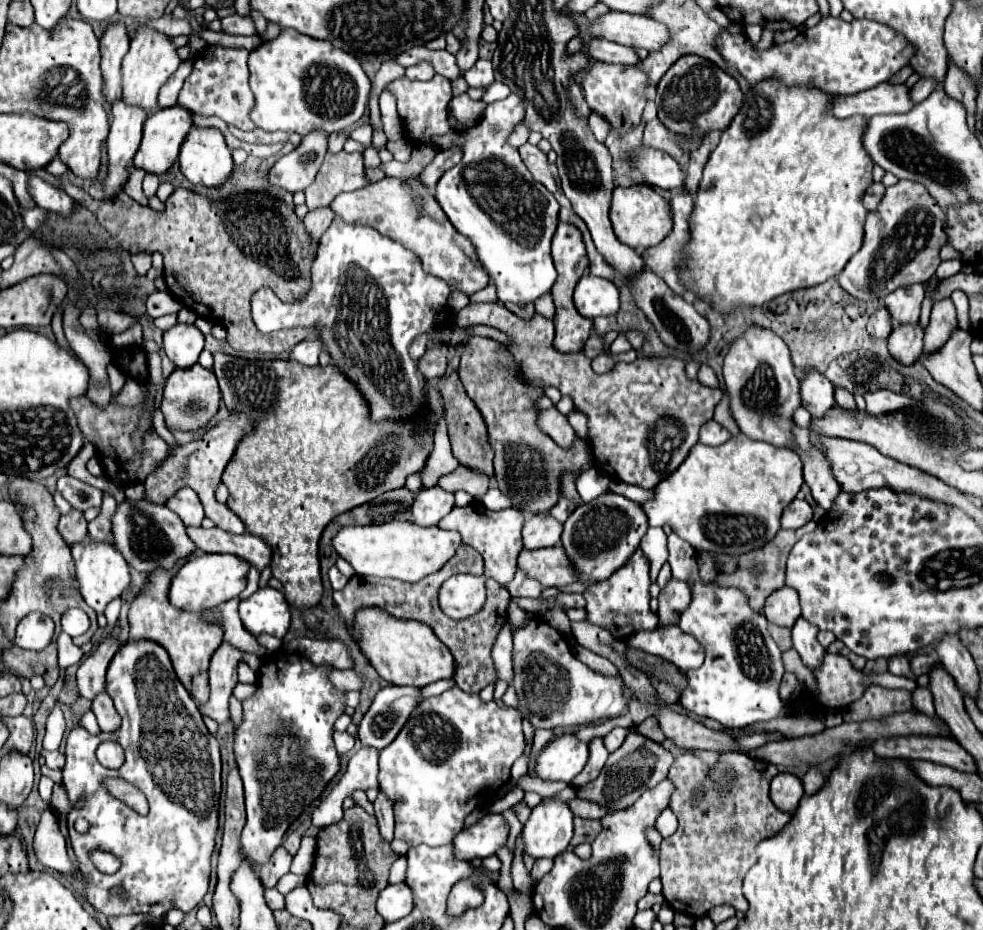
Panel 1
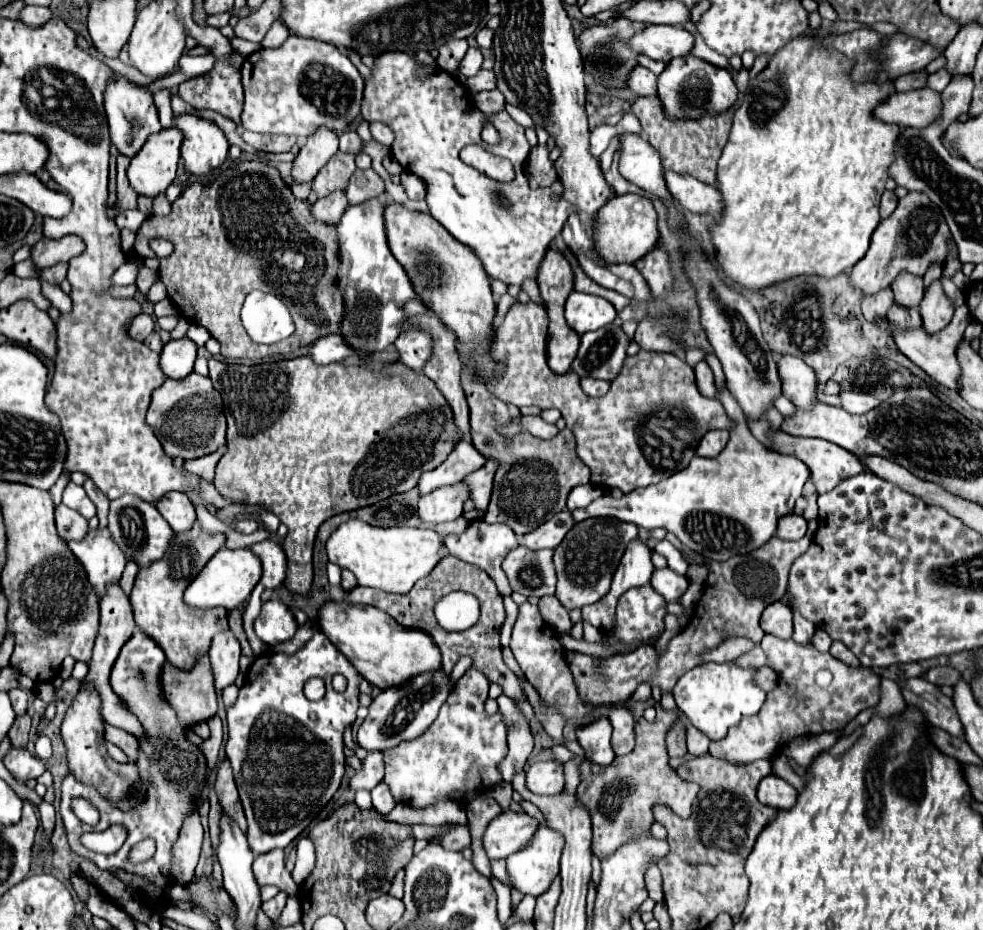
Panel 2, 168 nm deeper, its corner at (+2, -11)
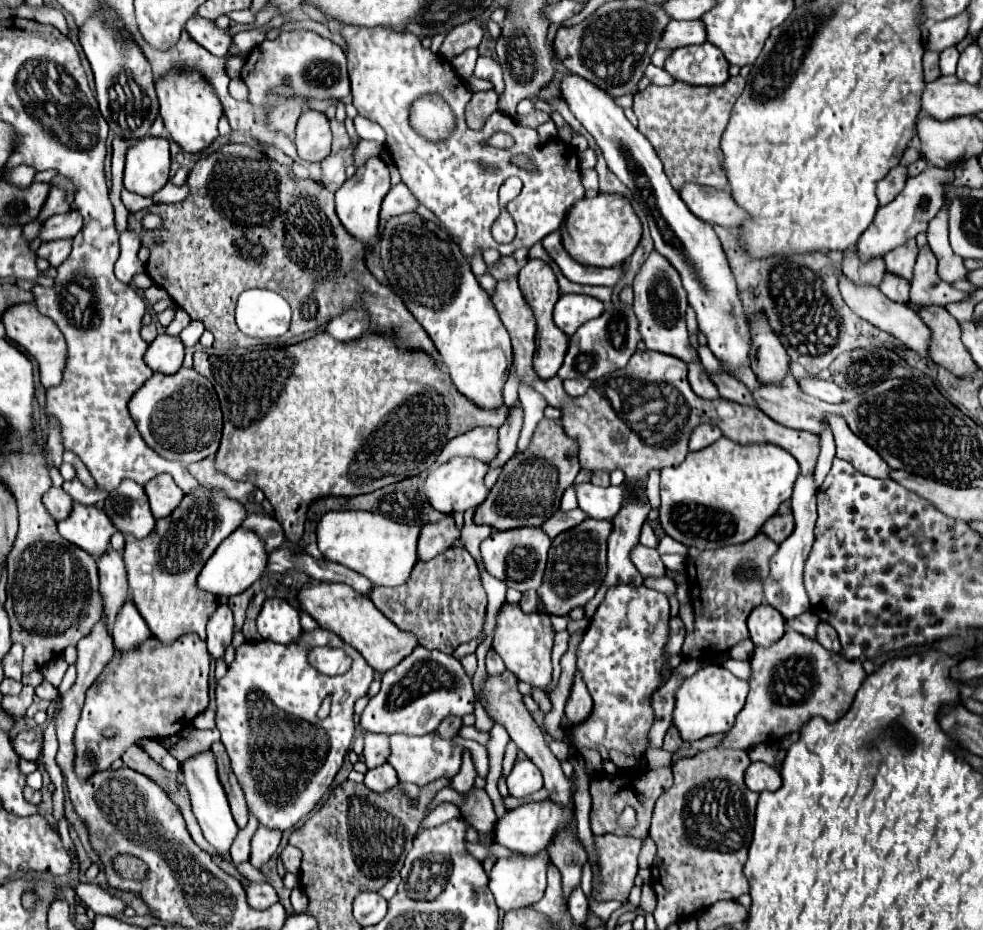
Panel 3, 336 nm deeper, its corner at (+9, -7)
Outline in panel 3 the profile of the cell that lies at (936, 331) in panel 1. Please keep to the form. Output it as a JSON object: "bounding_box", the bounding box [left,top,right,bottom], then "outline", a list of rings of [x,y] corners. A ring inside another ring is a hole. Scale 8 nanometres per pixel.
{"bounding_box":[910,249,966,307],"outline":[[[922,249],[918,253],[918,261],[914,265],[914,279],[910,289],[910,303],[912,307],[928,307],[940,305],[946,307],[948,303],[966,299],[964,291],[954,289],[952,285],[944,283],[936,273],[936,257],[930,249]]]}

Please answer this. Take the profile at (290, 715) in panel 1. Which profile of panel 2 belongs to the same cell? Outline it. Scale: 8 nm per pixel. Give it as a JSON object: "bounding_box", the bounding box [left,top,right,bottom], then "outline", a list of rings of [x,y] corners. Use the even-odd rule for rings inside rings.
{"bounding_box":[227,631,363,853],"outline":[[[317,631],[297,653],[293,655],[285,655],[285,653],[273,653],[273,651],[265,651],[261,653],[249,667],[247,671],[247,679],[245,679],[245,685],[239,689],[239,697],[237,701],[227,707],[227,727],[229,727],[229,741],[227,741],[227,759],[231,761],[231,767],[233,767],[233,775],[235,775],[235,783],[237,783],[237,789],[239,789],[239,797],[241,797],[241,803],[243,803],[243,809],[245,809],[245,817],[249,821],[249,831],[247,831],[247,839],[249,839],[249,847],[253,853],[267,853],[271,849],[277,849],[277,847],[287,847],[317,815],[319,811],[331,801],[331,797],[335,795],[335,791],[339,789],[341,785],[341,779],[343,779],[343,773],[345,773],[345,741],[343,741],[343,733],[349,725],[355,723],[357,719],[357,709],[359,709],[359,683],[363,681],[363,677],[359,675],[359,671],[351,665],[351,661],[321,633]],[[333,675],[345,675],[347,677],[347,689],[345,693],[337,693],[333,687],[331,687],[331,679]],[[309,677],[321,677],[325,681],[325,687],[327,687],[327,693],[321,701],[309,701],[305,695],[303,695],[303,685],[307,683]]]}

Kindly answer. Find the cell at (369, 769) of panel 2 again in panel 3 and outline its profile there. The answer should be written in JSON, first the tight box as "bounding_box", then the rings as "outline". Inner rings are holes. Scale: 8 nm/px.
{"bounding_box":[364,735,388,769],"outline":[[[366,735],[364,763],[368,769],[380,767],[388,757],[388,737],[386,735]]]}

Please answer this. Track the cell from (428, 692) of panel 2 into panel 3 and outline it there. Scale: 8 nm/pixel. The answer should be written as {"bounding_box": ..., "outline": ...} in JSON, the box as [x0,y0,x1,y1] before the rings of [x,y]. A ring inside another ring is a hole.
{"bounding_box":[360,647,474,735],"outline":[[[416,647],[408,659],[386,671],[382,687],[360,717],[362,731],[380,735],[426,735],[434,731],[446,715],[466,715],[474,711],[474,689],[464,667],[452,655]]]}

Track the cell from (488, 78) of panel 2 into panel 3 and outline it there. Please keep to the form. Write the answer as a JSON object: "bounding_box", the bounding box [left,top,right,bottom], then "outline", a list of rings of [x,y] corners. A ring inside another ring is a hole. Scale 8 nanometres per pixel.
{"bounding_box":[474,57,504,97],"outline":[[[480,57],[478,63],[476,63],[476,71],[474,71],[476,77],[480,79],[486,79],[494,85],[494,90],[500,97],[500,93],[504,91],[504,81],[502,81],[502,71],[500,71],[500,65],[494,61],[494,59],[488,59],[488,57]]]}

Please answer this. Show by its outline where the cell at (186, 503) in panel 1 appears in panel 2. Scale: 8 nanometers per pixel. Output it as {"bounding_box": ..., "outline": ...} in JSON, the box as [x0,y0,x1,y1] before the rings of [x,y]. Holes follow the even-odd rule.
{"bounding_box":[155,491,195,533],"outline":[[[171,491],[167,495],[163,495],[155,507],[159,509],[161,513],[161,507],[163,507],[163,517],[167,519],[169,527],[179,533],[179,531],[185,531],[193,525],[195,521],[195,507],[191,505],[189,497],[185,493],[179,493],[179,491]]]}

